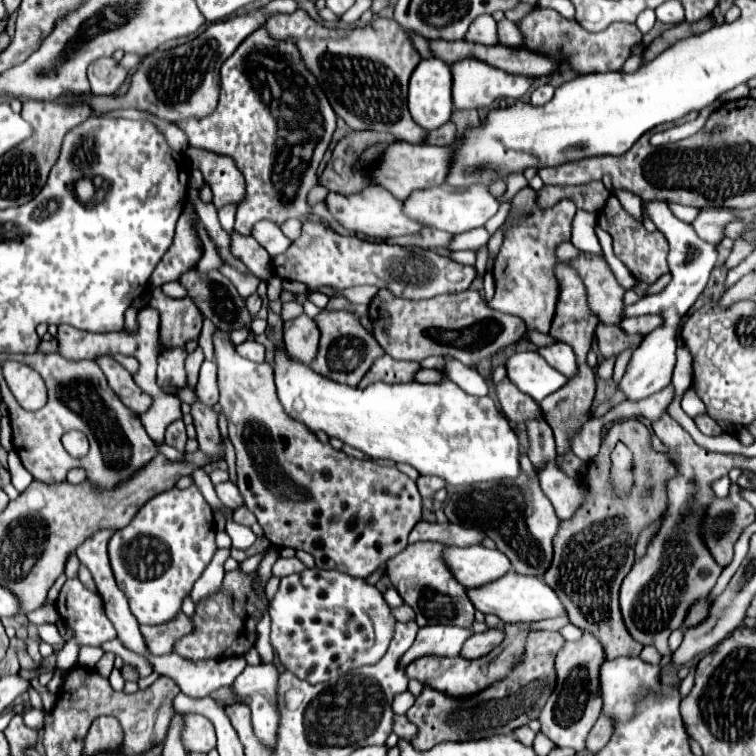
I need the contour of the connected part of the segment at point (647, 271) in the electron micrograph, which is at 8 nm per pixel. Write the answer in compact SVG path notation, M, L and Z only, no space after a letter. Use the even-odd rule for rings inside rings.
M610 196L606 206L604 206L604 216L602 212L598 214L598 226L606 232L610 232L612 240L614 240L614 254L618 260L622 260L622 264L630 270L630 274L638 280L638 282L646 282L652 284L656 282L662 274L668 272L668 240L664 234L658 232L648 232L640 222L636 222L618 202L616 196Z

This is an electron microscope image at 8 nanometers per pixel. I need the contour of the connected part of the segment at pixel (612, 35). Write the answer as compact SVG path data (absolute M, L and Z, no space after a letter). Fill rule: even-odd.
M540 6L528 12L520 22L516 22L516 26L522 30L522 42L526 50L538 54L546 52L546 56L552 56L558 62L564 60L578 74L622 70L626 58L630 56L630 48L642 42L642 34L636 28L636 24L614 22L602 32L586 32L582 26L576 24L576 20L568 20L560 16L556 10L540 8Z

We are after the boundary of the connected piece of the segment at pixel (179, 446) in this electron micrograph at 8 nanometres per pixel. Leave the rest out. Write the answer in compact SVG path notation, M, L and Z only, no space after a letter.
M182 418L176 420L176 422L172 422L172 424L166 428L164 440L166 440L168 446L174 446L176 450L184 452L184 444L186 444L186 428L184 428Z

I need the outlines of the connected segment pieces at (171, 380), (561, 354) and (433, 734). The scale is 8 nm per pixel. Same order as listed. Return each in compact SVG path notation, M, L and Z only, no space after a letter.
M184 348L162 350L162 354L158 358L157 367L158 386L186 388L184 360L186 360L186 350Z
M554 342L550 346L542 346L536 350L548 364L552 364L558 372L562 372L566 378L576 376L576 356L572 348L564 342Z
M532 632L526 642L526 656L520 666L506 678L470 698L446 698L446 694L426 688L416 698L416 704L406 712L406 718L418 726L418 736L412 746L418 750L430 750L444 740L484 740L498 734L510 734L514 728L536 720L546 700L556 686L554 658L558 648L564 646L564 638L558 632Z

